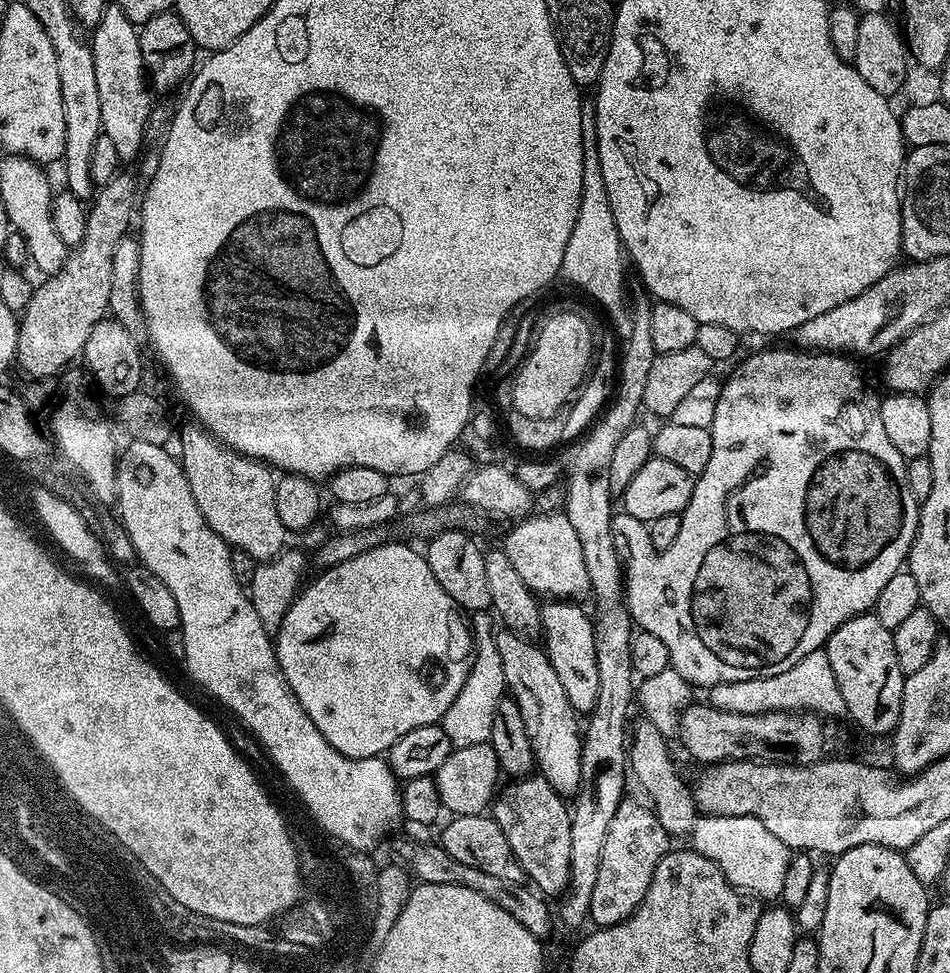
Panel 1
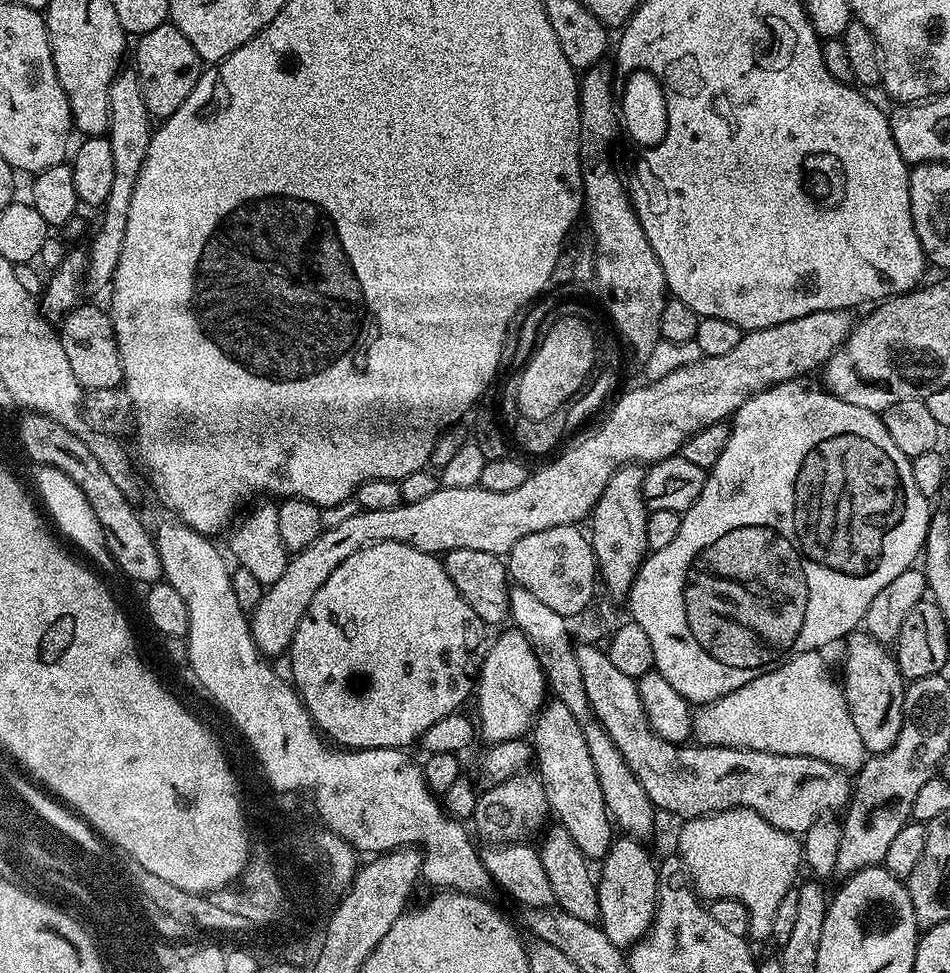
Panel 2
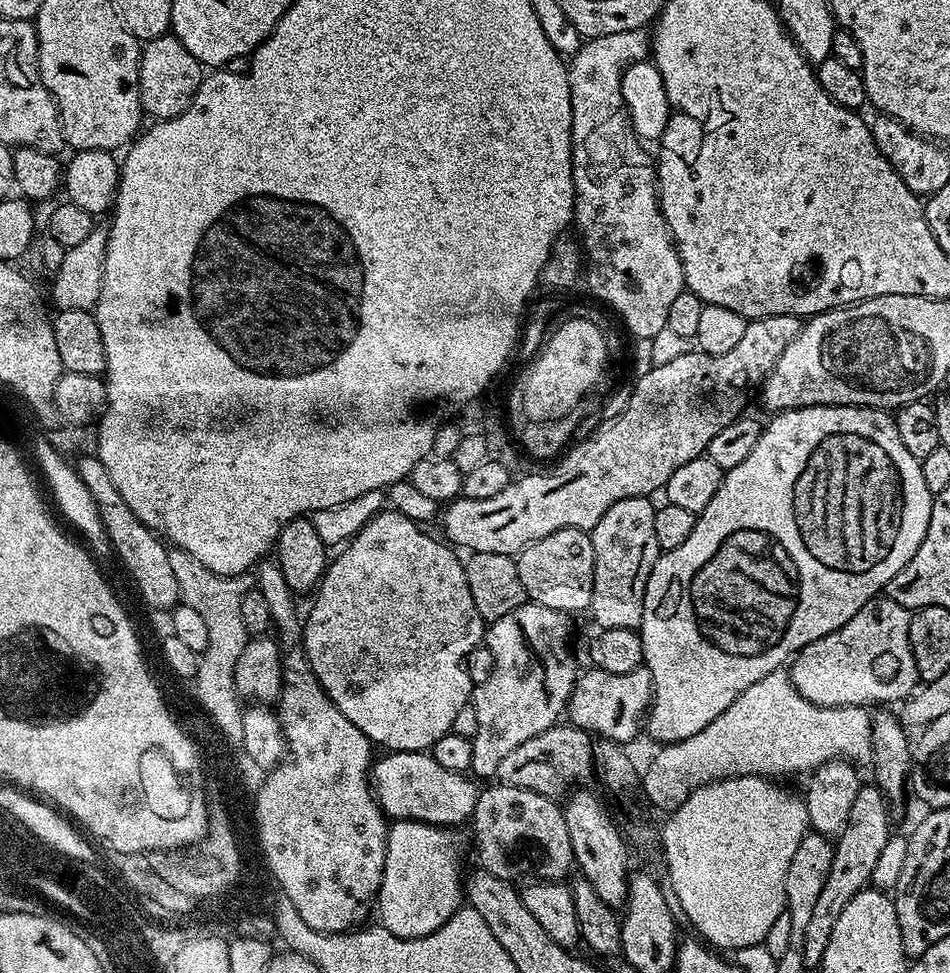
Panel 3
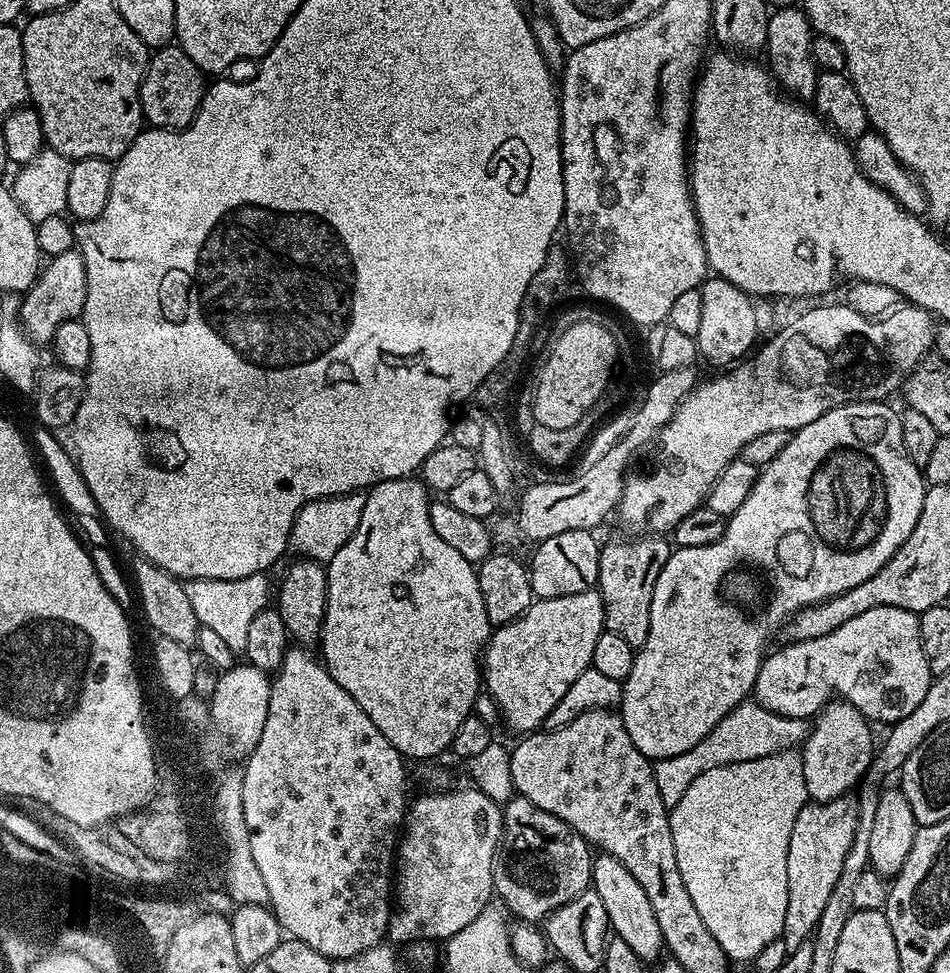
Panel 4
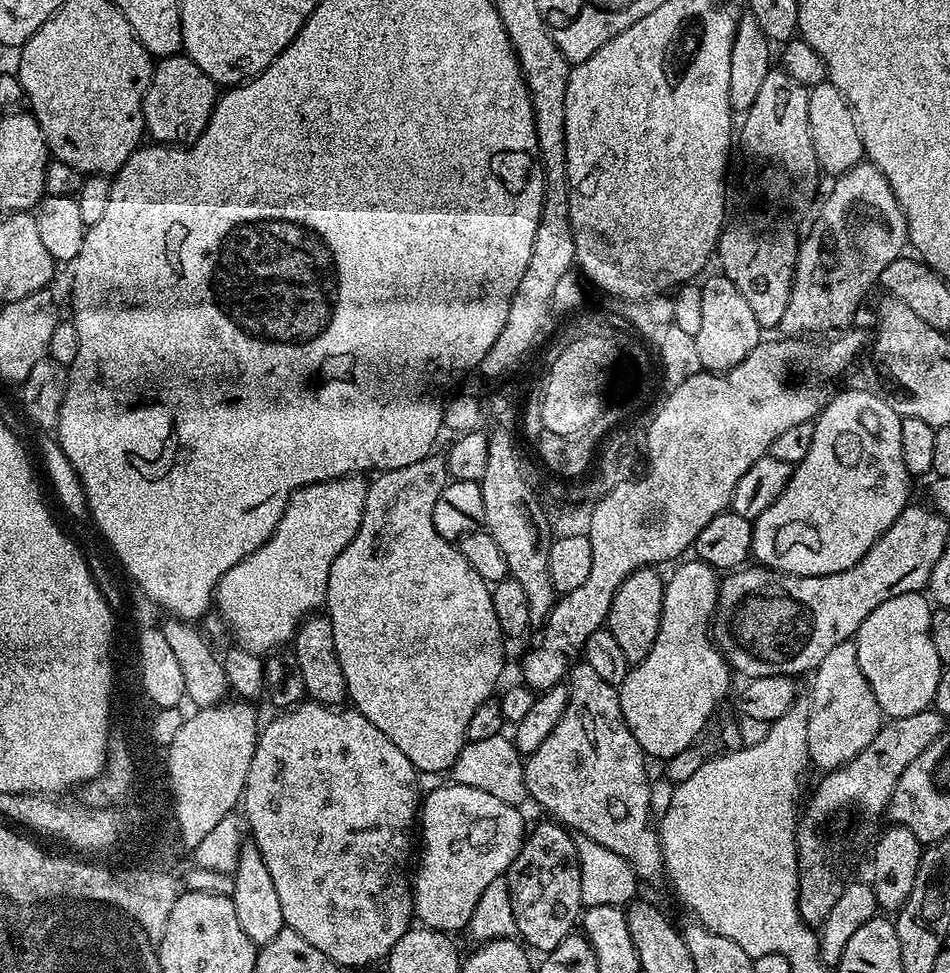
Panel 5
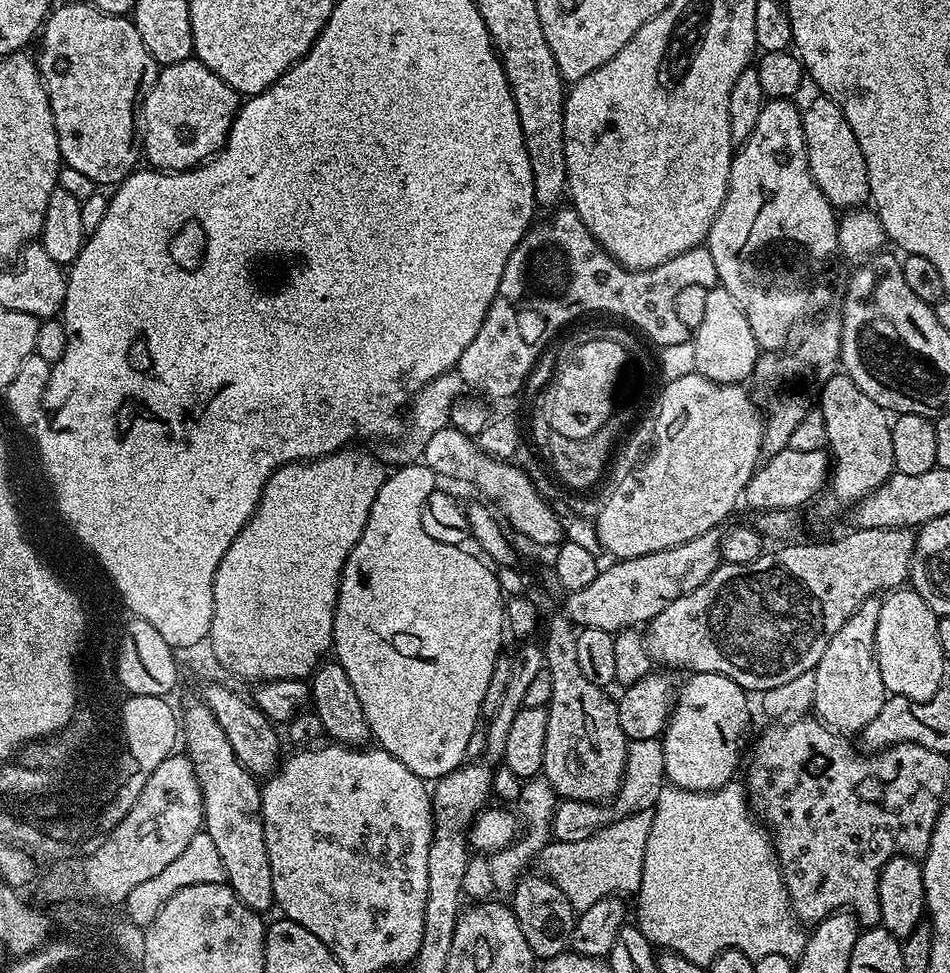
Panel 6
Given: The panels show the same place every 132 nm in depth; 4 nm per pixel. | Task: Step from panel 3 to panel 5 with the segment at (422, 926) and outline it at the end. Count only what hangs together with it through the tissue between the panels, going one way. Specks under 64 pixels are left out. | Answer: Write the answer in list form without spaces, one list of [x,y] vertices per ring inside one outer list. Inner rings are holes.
[[[453,782],[443,784],[423,797],[420,806],[422,860],[412,884],[413,913],[421,925],[447,934],[467,927],[482,892],[492,882],[501,879],[496,874],[496,868],[503,868],[507,873],[524,844],[526,827],[522,812],[519,807],[507,805],[484,790]]]

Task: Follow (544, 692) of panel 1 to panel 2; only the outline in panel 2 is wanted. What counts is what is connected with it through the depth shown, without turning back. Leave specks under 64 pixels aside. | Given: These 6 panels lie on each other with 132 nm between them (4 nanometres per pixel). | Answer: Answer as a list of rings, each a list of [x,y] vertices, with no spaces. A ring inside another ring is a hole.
[[[549,699],[530,729],[530,743],[534,753],[534,768],[546,790],[546,802],[551,815],[560,819],[557,820],[559,827],[565,828],[570,838],[578,842],[578,850],[582,850],[589,861],[603,860],[614,839],[614,823],[603,801],[598,774],[590,760],[586,738],[583,737],[583,725],[561,700]]]

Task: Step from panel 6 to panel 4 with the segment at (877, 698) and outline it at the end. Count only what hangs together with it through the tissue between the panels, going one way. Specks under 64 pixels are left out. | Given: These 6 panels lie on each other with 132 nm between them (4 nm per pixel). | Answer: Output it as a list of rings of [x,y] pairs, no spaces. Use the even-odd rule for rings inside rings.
[[[839,698],[825,704],[814,723],[800,752],[802,774],[806,774],[809,801],[828,804],[840,796],[849,795],[863,781],[874,755],[873,725],[854,705]]]

